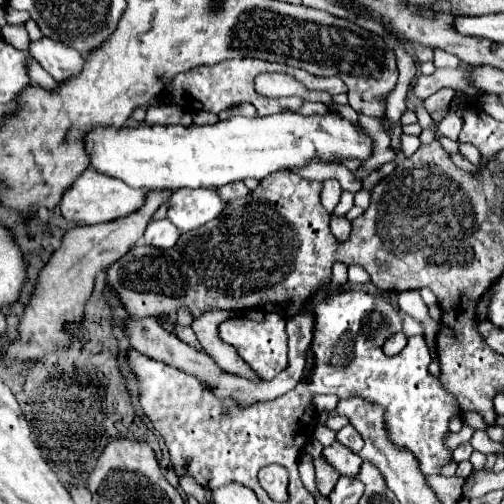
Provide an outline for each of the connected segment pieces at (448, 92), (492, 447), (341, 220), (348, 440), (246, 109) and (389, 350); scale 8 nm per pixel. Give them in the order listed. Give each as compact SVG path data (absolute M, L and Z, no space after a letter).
M444 87L440 91L436 91L434 95L430 95L426 101L424 101L424 107L428 113L436 113L436 111L442 111L442 109L448 109L450 107L450 101L452 101L452 95L454 91L450 87Z
M474 431L472 439L470 439L470 445L472 445L476 451L486 453L486 455L496 453L496 451L502 451L502 443L492 443L492 441L488 439L486 431Z
M331 216L330 230L336 239L345 241L348 239L351 231L351 222L345 216Z
M346 425L344 429L340 429L340 433L338 433L338 441L344 445L344 447L348 447L348 449L352 449L352 451L360 451L360 435L358 435L358 431L352 427L352 425Z
M242 103L242 105L238 105L238 107L228 107L228 109L222 111L218 117L220 117L220 119L226 119L226 117L230 117L230 115L248 115L248 117L252 117L252 115L254 115L254 109L252 109L252 105Z
M398 333L398 335L390 337L390 339L384 343L382 351L384 351L386 355L396 355L396 353L402 351L404 345L406 345L406 337L404 337L404 333Z

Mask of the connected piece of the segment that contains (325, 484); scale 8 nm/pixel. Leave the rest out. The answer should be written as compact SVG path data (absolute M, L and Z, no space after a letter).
M322 457L314 461L314 467L316 467L316 487L318 487L318 491L322 495L328 495L338 481L338 471L332 469L330 465L326 465L326 461Z

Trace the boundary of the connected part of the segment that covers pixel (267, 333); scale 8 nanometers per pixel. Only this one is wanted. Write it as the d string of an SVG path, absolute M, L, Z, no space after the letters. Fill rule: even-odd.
M266 315L264 323L252 323L244 317L230 317L220 325L220 339L232 345L238 351L238 355L260 375L260 379L270 381L288 366L288 335L286 335L284 323L286 321L278 315Z

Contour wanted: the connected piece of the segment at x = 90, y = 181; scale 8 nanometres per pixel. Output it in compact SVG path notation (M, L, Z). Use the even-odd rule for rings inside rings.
M86 169L80 175L80 179L64 193L64 197L60 201L60 211L66 219L70 219L78 225L108 223L108 221L136 213L146 203L146 195L148 195L148 189L132 189L124 181L106 177L94 169Z

